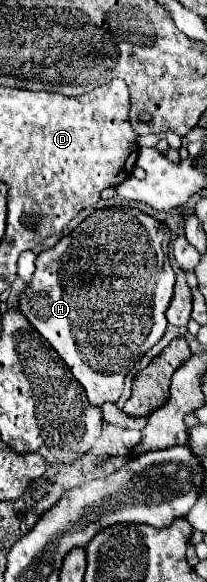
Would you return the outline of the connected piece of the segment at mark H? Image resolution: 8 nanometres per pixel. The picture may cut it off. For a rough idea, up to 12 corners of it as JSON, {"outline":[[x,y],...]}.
{"outline":[[95,210],[19,310],[93,406],[165,334],[169,228]]}

